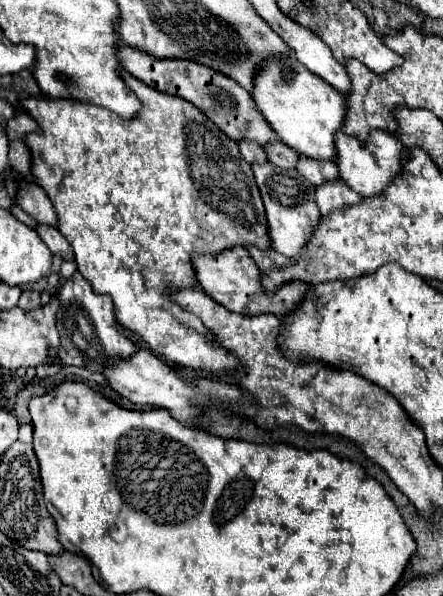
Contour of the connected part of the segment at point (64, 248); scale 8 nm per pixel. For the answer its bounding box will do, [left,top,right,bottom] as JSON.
[37,223,73,259]

